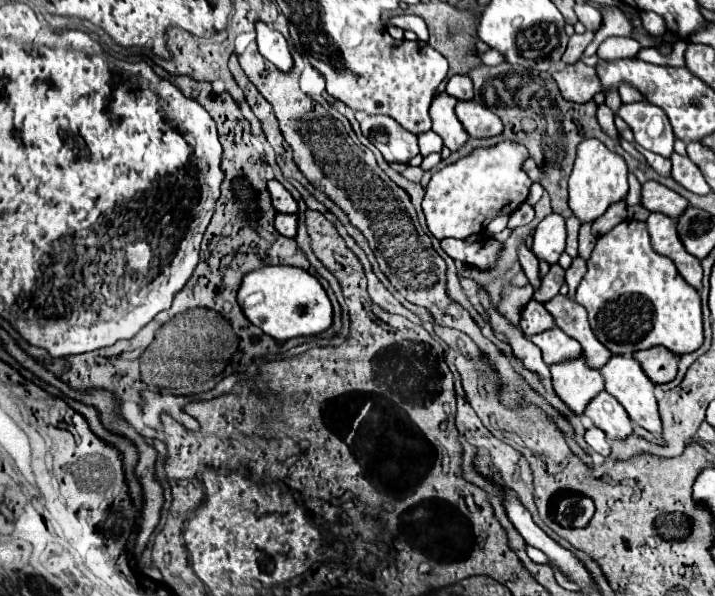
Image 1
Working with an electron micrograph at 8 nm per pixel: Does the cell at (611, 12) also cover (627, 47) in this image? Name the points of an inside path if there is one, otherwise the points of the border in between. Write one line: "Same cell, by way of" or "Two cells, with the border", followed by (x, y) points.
Two cells, with the border (597, 54), (598, 47), (600, 47), (600, 45), (606, 39), (608, 39), (608, 37), (630, 36)

